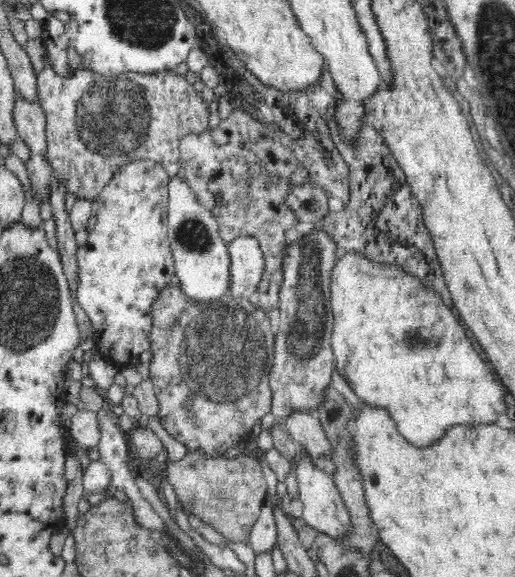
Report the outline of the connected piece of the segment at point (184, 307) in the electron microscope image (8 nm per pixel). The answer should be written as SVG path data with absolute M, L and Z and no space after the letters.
M169 284L159 291L159 295L150 308L151 328L148 341L150 341L150 350L153 355L149 366L149 378L152 381L152 385L154 385L154 390L158 397L158 406L160 407L158 417L160 418L160 424L168 431L171 437L185 445L188 451L200 450L208 458L221 457L226 450L233 448L242 441L248 440L255 421L262 419L264 415L271 412L273 394L269 385L269 374L274 360L274 346L273 342L269 344L268 341L273 341L274 338L266 338L266 341L262 340L264 334L260 334L260 332L264 332L264 328L268 330L270 322L260 322L260 326L256 326L256 322L252 322L254 313L244 308L244 302L246 302L245 299L232 297L230 294L226 294L221 299L198 302L186 296L178 284Z

